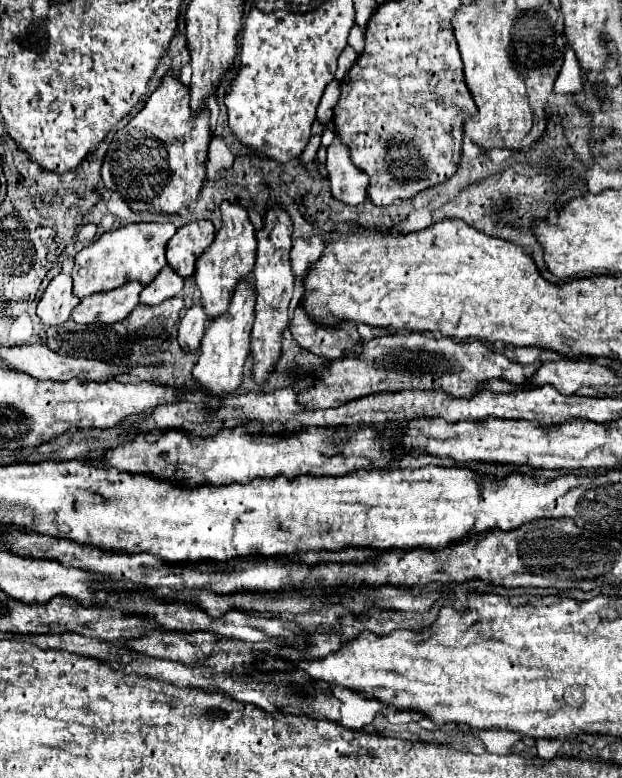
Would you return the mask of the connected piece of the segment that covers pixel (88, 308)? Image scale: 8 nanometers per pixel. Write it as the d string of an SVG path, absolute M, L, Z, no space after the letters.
M130 281L118 289L98 293L92 297L84 297L72 311L72 319L80 325L104 323L112 325L124 321L130 311L138 305L142 285L138 281Z

